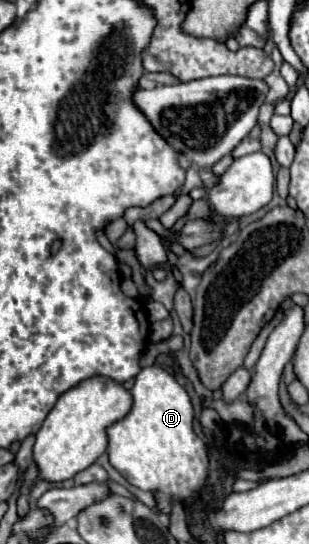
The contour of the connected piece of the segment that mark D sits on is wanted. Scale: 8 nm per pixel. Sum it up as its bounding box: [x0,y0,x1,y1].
[107,365,209,513]

